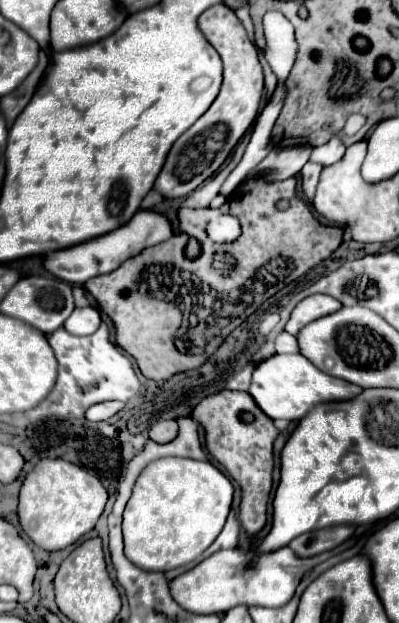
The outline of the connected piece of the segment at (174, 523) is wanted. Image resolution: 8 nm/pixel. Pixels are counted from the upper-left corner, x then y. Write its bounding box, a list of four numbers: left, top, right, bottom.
[123,458,233,572]

